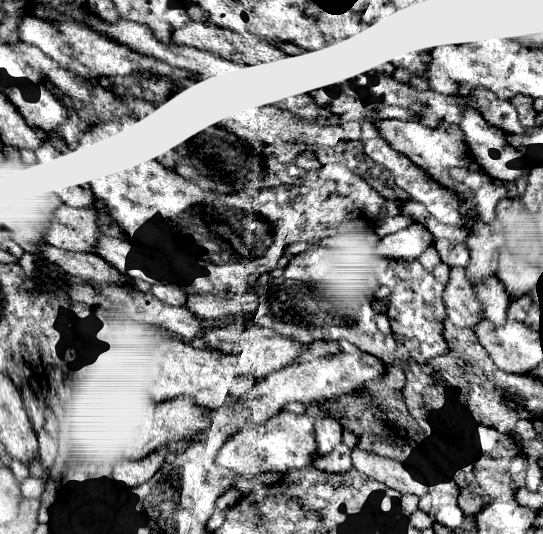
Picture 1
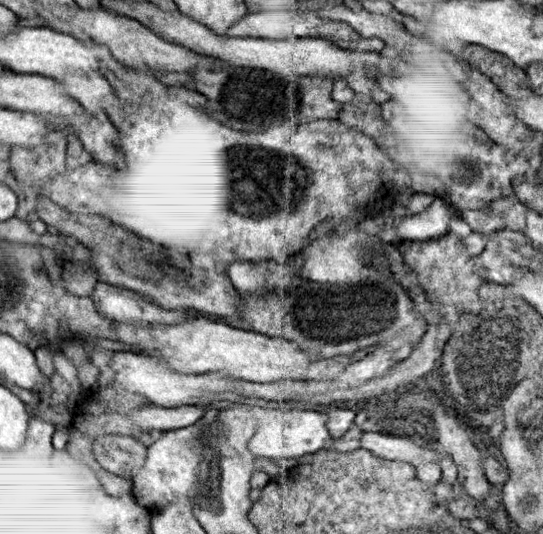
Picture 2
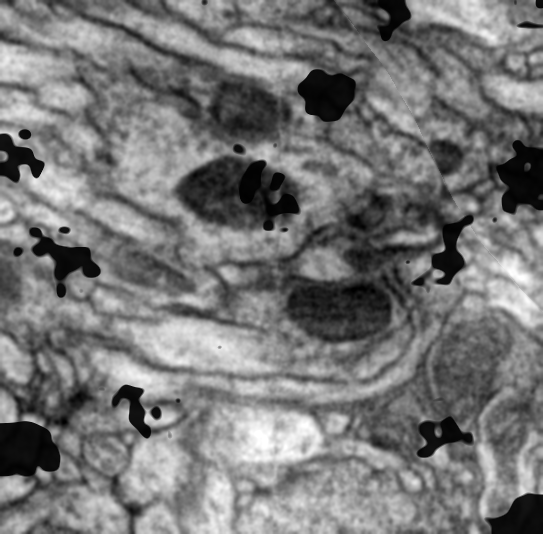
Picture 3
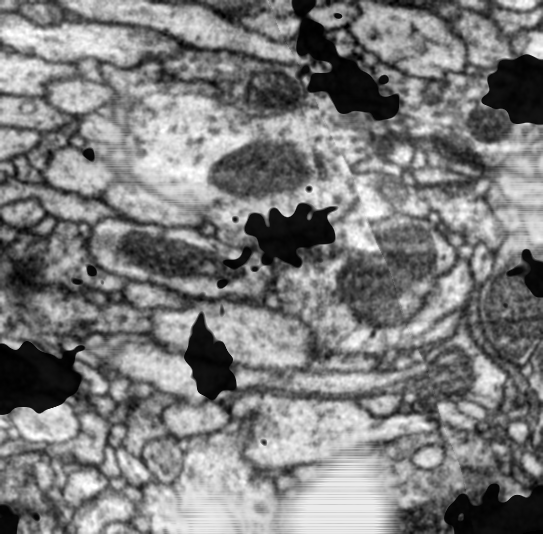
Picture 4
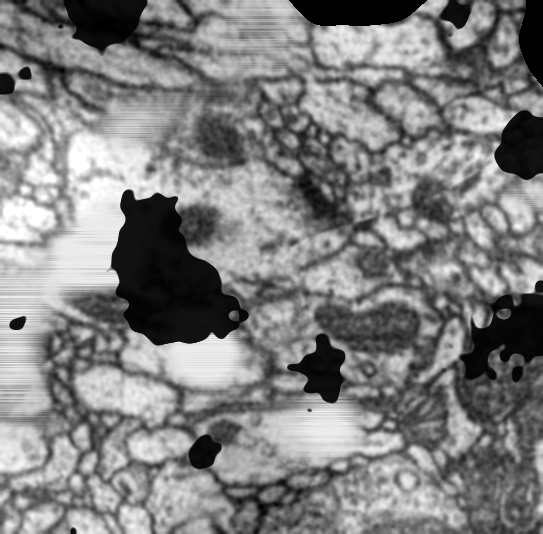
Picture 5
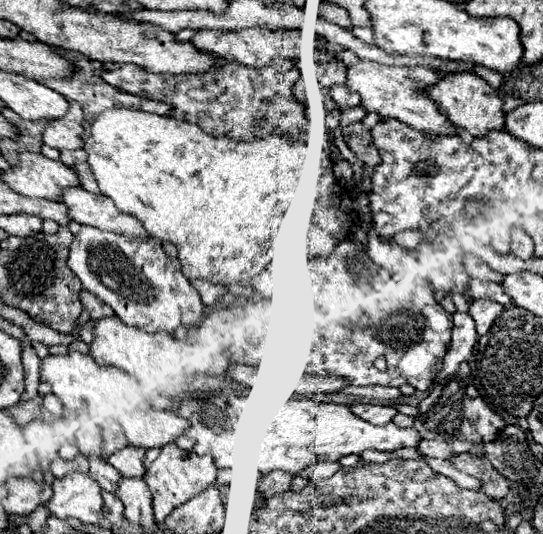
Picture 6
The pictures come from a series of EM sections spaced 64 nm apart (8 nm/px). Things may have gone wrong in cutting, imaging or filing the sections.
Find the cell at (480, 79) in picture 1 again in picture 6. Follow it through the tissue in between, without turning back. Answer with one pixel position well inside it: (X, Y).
(410, 24)

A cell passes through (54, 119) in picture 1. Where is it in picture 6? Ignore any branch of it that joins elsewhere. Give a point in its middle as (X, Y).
(30, 100)

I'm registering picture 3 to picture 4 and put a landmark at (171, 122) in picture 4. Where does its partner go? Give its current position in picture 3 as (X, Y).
(140, 128)

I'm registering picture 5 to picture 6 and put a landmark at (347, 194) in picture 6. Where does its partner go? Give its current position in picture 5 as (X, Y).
(317, 211)

